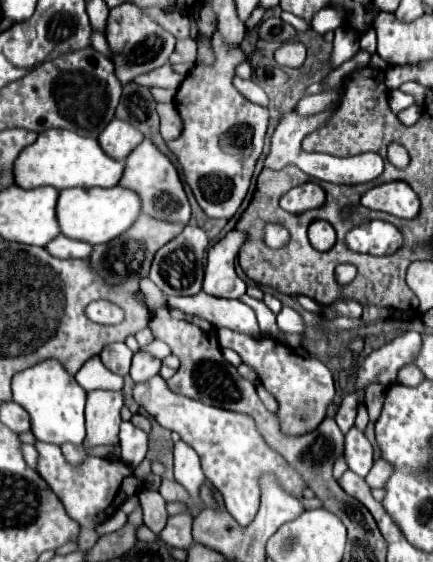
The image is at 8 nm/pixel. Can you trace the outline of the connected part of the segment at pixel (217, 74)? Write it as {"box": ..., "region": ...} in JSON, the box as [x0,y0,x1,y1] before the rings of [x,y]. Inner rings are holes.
{"box":[166,34,268,220],"region":[[[218,34],[212,36],[212,46],[216,50],[214,66],[194,66],[176,92],[174,104],[182,118],[182,132],[176,140],[166,142],[166,146],[180,162],[184,180],[192,188],[200,208],[210,218],[228,220],[240,208],[248,192],[256,160],[262,154],[268,128],[268,108],[250,102],[232,86],[234,68],[244,62],[244,52],[240,48],[228,48]],[[222,138],[228,138],[228,146],[236,142],[236,150],[224,152],[220,148]]]}

